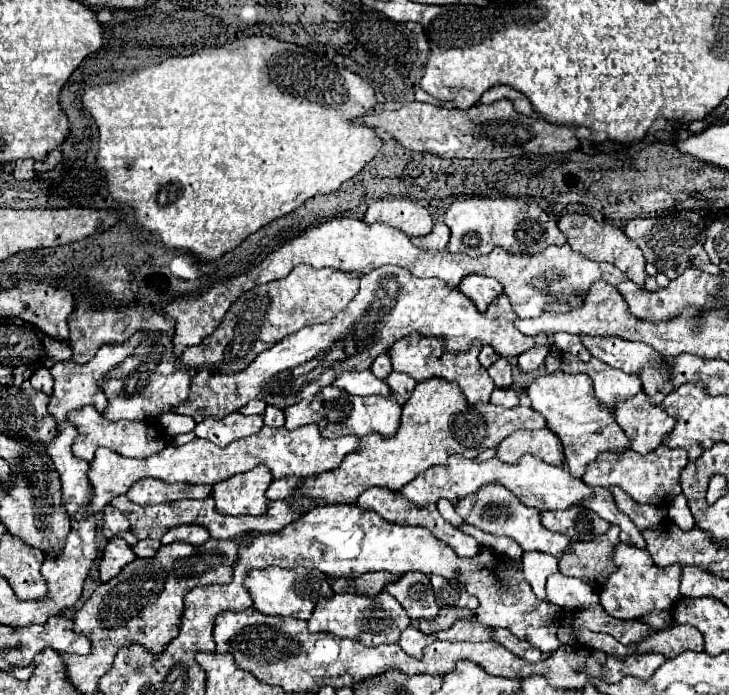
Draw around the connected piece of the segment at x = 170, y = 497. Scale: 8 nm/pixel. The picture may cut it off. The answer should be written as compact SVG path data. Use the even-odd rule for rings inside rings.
M154 478L140 479L126 493L126 496L138 505L172 503L178 499L206 499L210 495L212 495L212 485L164 483Z

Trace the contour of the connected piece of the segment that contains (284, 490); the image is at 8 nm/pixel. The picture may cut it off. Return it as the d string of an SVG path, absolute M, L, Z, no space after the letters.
M282 477L282 479L274 479L266 491L266 497L270 501L278 501L278 499L290 499L294 497L294 489L298 489L302 483L300 477Z

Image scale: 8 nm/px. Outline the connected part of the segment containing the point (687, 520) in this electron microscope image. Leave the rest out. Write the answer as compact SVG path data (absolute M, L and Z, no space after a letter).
M678 495L672 505L668 507L668 517L682 529L682 531L690 531L694 529L694 519L692 519L692 513L688 509L688 503L686 503L686 497Z

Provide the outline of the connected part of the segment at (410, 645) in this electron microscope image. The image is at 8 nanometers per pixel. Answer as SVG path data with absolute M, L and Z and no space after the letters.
M408 627L404 631L404 651L410 653L412 657L420 657L422 655L422 649L426 645L430 645L430 641L436 641L436 637L434 635L422 635L414 627Z

